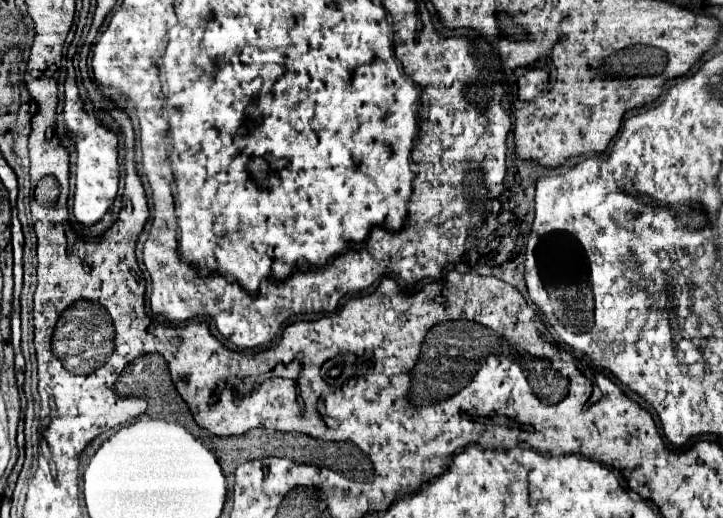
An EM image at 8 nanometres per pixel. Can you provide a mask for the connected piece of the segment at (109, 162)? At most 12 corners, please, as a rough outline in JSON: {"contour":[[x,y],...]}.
{"contour":[[67,88],[77,148],[73,214],[91,226],[119,188],[119,140]]}

